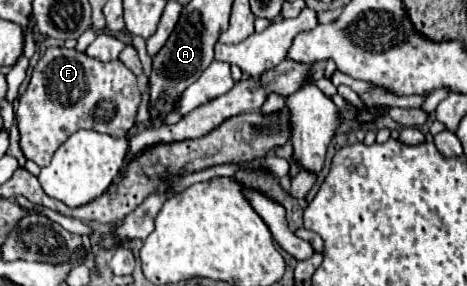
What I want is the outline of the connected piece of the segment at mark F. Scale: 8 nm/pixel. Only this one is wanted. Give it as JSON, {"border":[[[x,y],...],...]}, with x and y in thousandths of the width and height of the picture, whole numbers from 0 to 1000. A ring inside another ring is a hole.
{"border":[[[103,168],[81,210],[56,322],[39,343],[39,455],[51,545],[81,580],[103,580],[124,510],[163,455],[206,455],[266,483],[287,441],[300,364],[291,266],[257,217],[197,210],[180,182]]]}

